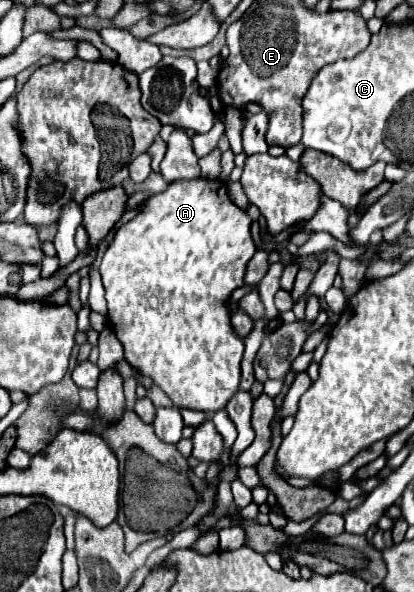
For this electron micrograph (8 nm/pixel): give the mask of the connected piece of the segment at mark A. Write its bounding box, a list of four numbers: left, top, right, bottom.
[100,177,256,413]

